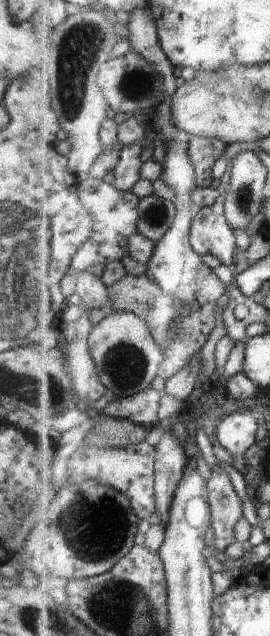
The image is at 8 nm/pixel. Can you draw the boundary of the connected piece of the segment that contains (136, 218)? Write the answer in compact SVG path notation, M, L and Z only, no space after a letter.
M89 178L80 183L80 198L94 218L93 234L83 250L77 253L72 266L73 273L89 271L89 268L101 268L101 264L123 261L132 252L132 236L140 232L140 204L142 199L135 192L123 192L116 184L103 179Z

